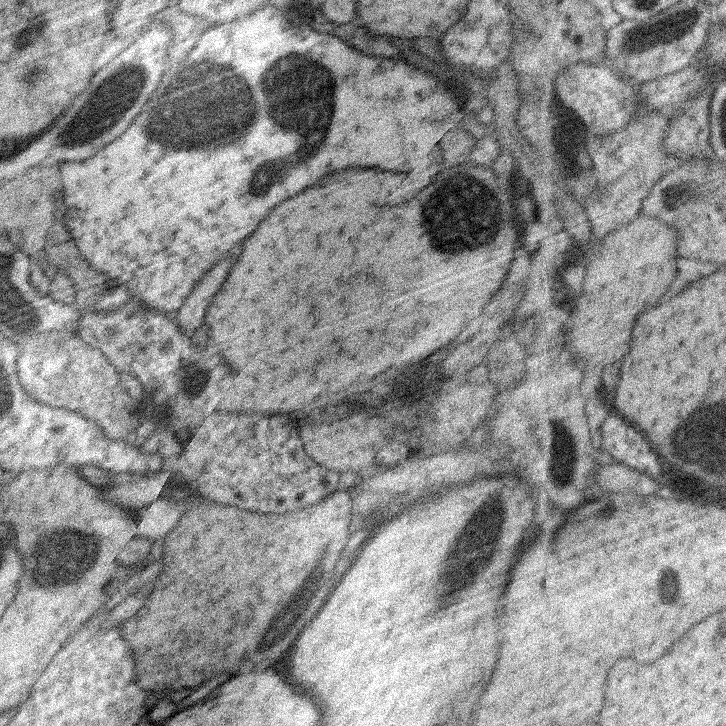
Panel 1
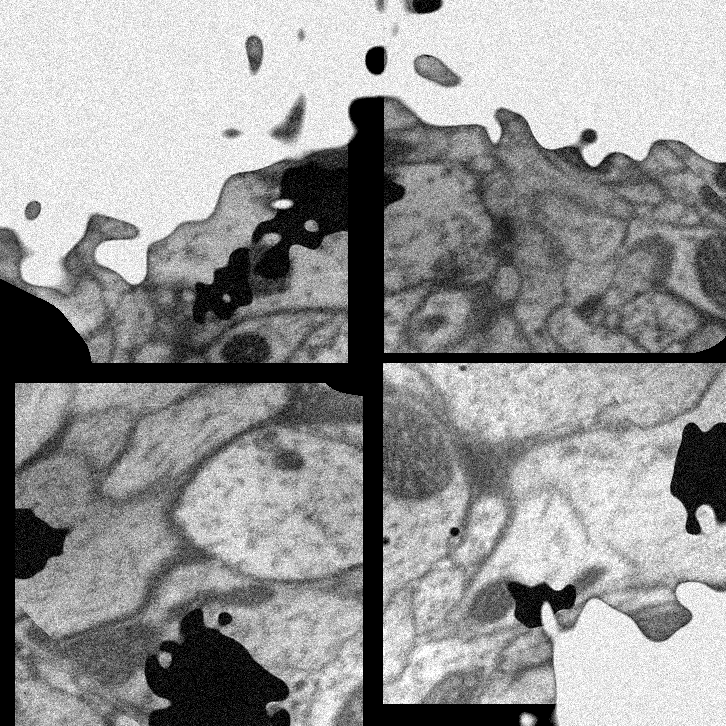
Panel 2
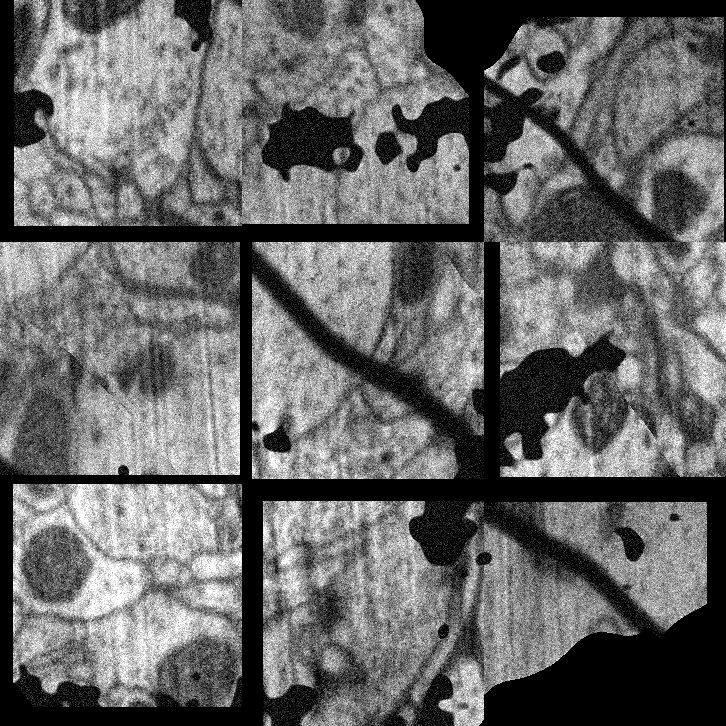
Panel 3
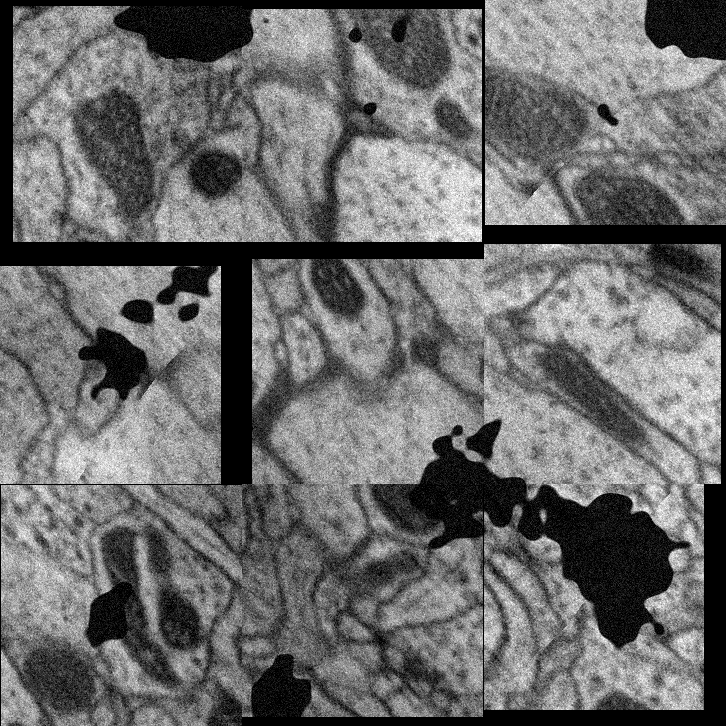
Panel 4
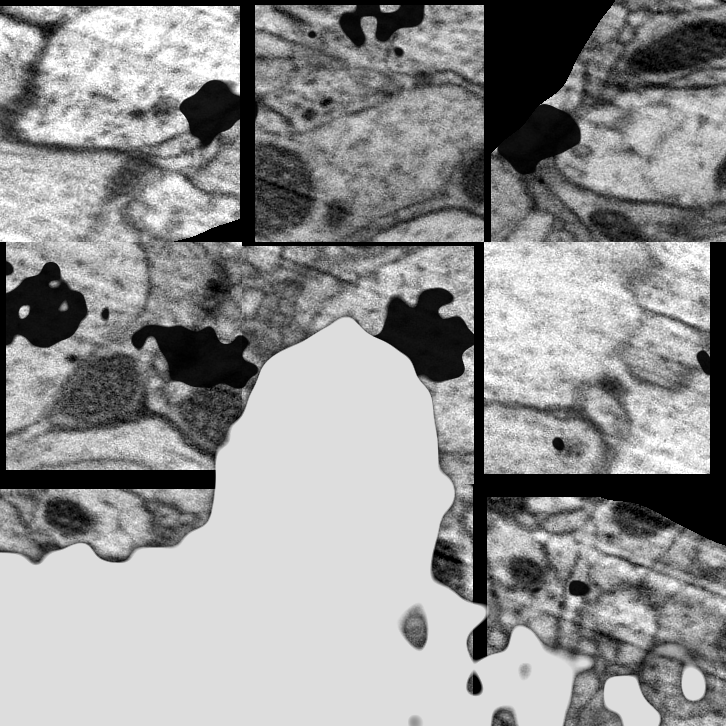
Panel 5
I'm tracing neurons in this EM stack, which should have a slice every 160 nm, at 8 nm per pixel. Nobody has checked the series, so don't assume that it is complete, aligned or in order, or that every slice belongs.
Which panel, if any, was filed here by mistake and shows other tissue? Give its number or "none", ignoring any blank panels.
none

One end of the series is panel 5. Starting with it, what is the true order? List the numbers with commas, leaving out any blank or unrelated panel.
5, 4, 2, 1, 3

